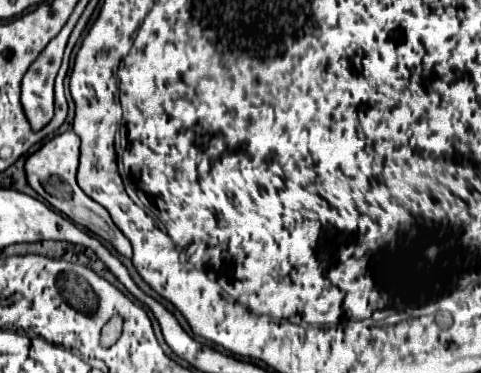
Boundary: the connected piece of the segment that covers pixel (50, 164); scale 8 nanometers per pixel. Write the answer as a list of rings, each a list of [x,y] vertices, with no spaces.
[[[64,132],[64,134],[54,136],[50,142],[46,142],[38,152],[34,152],[26,160],[28,184],[42,198],[46,198],[52,204],[52,208],[56,208],[60,214],[68,216],[72,222],[84,226],[86,230],[90,230],[96,236],[110,242],[122,256],[132,258],[130,240],[114,226],[114,222],[110,222],[110,214],[106,214],[106,210],[102,206],[98,206],[96,202],[90,202],[90,198],[86,198],[86,194],[82,194],[82,190],[78,190],[78,184],[76,184],[78,156],[80,156],[80,138],[74,132]]]

